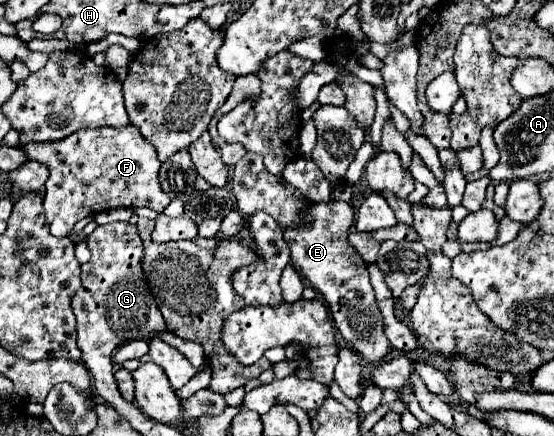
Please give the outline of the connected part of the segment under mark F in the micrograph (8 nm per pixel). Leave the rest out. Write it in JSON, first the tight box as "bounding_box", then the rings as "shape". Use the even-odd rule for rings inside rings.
{"bounding_box":[21,125,171,237],"shape":[[[133,125],[121,129],[81,129],[63,141],[31,143],[21,145],[21,149],[27,153],[27,159],[39,161],[49,169],[43,209],[55,237],[71,235],[73,225],[93,213],[117,207],[149,207],[161,213],[171,201],[159,185],[157,173],[161,163],[157,159],[157,151],[143,141],[139,129]]]}

